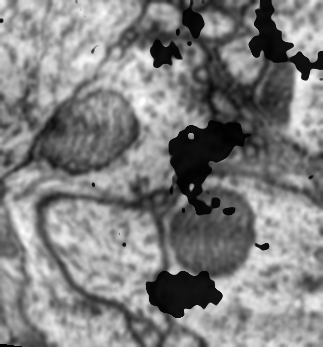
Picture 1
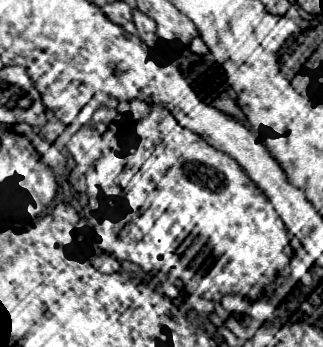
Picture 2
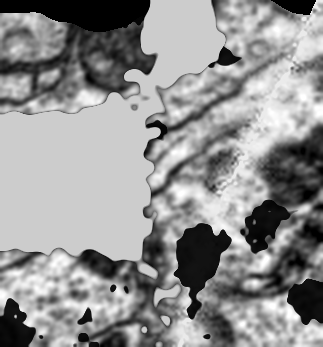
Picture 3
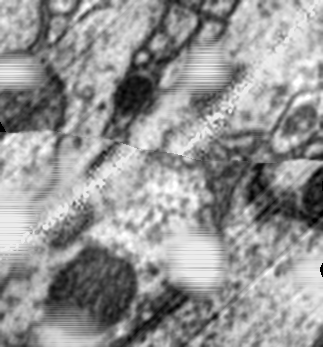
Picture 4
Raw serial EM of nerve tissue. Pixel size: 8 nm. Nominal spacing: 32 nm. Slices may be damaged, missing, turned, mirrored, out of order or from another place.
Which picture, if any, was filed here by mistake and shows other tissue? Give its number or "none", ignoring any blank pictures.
1

